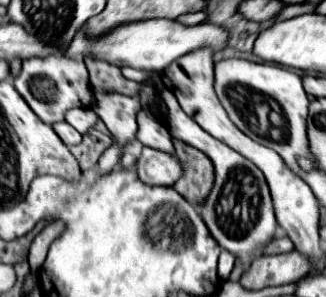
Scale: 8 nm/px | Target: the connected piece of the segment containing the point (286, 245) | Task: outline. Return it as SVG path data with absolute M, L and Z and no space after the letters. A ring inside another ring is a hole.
M280 237L280 239L274 239L272 245L268 245L268 247L264 249L264 253L266 253L266 255L276 255L276 253L288 253L288 251L292 251L292 249L294 249L292 241L290 241L288 237Z

